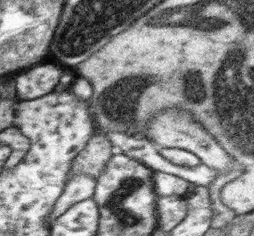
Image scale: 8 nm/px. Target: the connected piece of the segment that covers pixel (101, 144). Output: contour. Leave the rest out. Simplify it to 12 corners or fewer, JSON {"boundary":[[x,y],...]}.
{"boundary":[[94,135],[76,157],[68,183],[76,175],[100,179],[122,149],[106,135]]}

